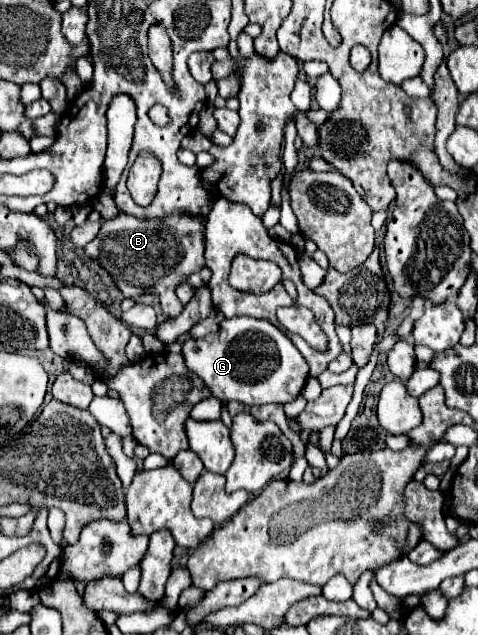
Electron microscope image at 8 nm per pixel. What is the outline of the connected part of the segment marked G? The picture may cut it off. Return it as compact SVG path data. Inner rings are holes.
M245 315L223 319L219 331L203 339L187 339L183 343L183 355L189 369L193 369L211 389L213 397L223 403L231 399L245 405L287 403L301 393L309 377L307 361L283 331L265 319Z

